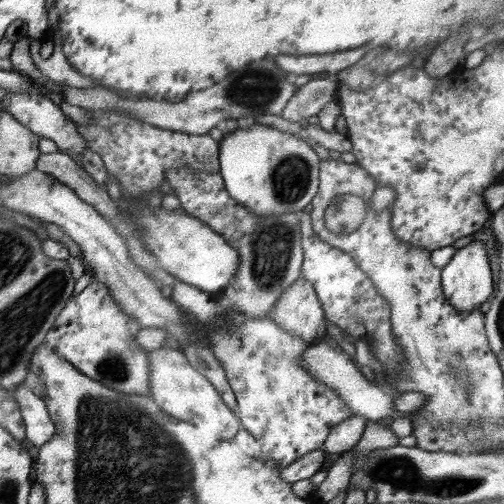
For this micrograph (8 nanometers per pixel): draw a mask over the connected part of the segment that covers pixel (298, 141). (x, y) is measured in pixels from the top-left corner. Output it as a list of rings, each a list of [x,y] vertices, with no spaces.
[[[256,124],[248,130],[236,130],[226,136],[218,136],[218,144],[219,172],[224,180],[226,192],[232,196],[236,204],[244,206],[246,210],[250,210],[256,216],[302,211],[318,192],[320,159],[303,133],[291,134],[268,125]]]

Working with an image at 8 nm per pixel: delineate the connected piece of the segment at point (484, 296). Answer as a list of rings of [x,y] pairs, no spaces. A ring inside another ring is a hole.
[[[472,240],[470,244],[455,252],[450,262],[441,270],[441,285],[446,300],[449,300],[458,312],[472,312],[479,309],[480,305],[492,296],[494,282],[488,262],[488,252],[483,242]]]

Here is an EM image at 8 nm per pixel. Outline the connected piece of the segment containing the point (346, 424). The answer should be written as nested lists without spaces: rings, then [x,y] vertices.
[[[350,416],[336,424],[328,434],[323,444],[323,450],[327,453],[341,454],[356,446],[365,432],[367,421],[358,416]]]

